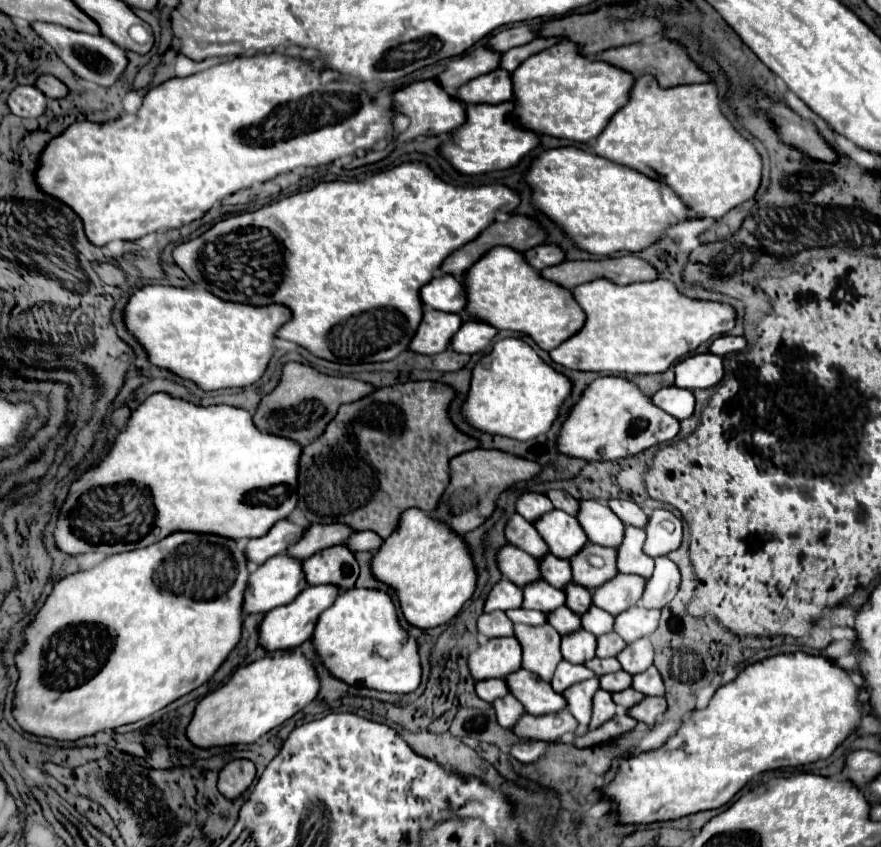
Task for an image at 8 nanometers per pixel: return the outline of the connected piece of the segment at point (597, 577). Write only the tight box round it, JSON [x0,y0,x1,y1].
[570,544,618,592]

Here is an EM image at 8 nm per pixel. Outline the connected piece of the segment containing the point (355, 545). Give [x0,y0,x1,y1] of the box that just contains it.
[344,532,382,552]

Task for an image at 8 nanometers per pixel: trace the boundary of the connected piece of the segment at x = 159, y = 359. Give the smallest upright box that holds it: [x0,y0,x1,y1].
[122,284,290,392]

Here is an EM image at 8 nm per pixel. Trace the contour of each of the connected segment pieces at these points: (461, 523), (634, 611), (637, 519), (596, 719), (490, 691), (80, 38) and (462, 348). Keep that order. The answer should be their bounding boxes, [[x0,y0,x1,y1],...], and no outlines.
[[430,450,540,534],[614,606,660,642],[608,500,646,528],[588,690,616,730],[476,680,508,702],[30,22,128,86],[450,322,496,354]]

